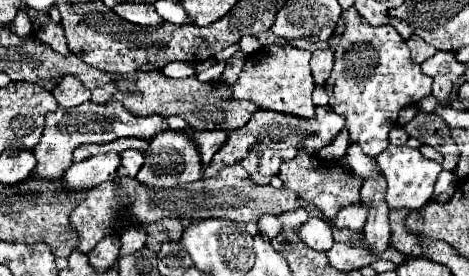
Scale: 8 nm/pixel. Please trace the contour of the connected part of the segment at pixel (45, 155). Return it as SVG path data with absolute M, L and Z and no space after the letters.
M85 102L81 106L75 108L59 108L55 112L47 112L45 116L45 130L43 136L39 140L39 144L33 148L33 154L37 158L37 166L31 172L31 178L37 180L59 180L65 170L71 168L73 164L73 150L81 144L87 142L95 142L95 144L105 144L111 142L115 138L125 138L125 136L133 136L133 138L151 138L159 132L167 130L167 122L161 116L133 116L129 114L121 102L111 102L109 106L97 106L93 102Z

